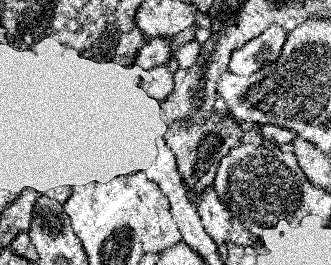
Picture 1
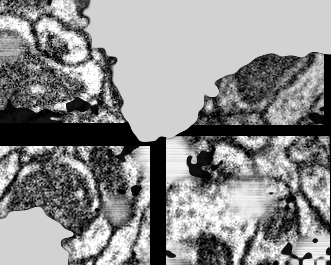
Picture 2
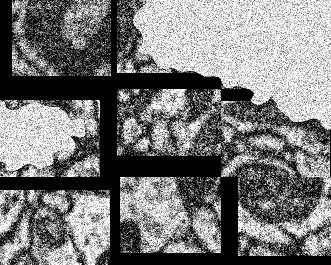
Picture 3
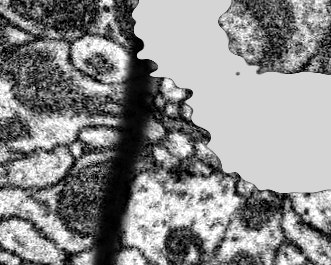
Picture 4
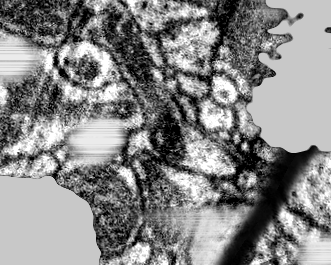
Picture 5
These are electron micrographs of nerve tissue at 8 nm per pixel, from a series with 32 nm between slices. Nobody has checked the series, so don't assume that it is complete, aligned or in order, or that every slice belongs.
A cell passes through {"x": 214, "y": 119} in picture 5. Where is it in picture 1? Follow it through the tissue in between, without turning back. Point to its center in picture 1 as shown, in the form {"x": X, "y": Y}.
{"x": 157, "y": 83}

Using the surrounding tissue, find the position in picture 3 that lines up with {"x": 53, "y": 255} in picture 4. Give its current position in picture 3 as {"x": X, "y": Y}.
{"x": 318, "y": 240}

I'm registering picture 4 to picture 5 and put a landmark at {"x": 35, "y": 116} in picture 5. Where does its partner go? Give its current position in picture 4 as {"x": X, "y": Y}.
{"x": 37, "y": 108}

